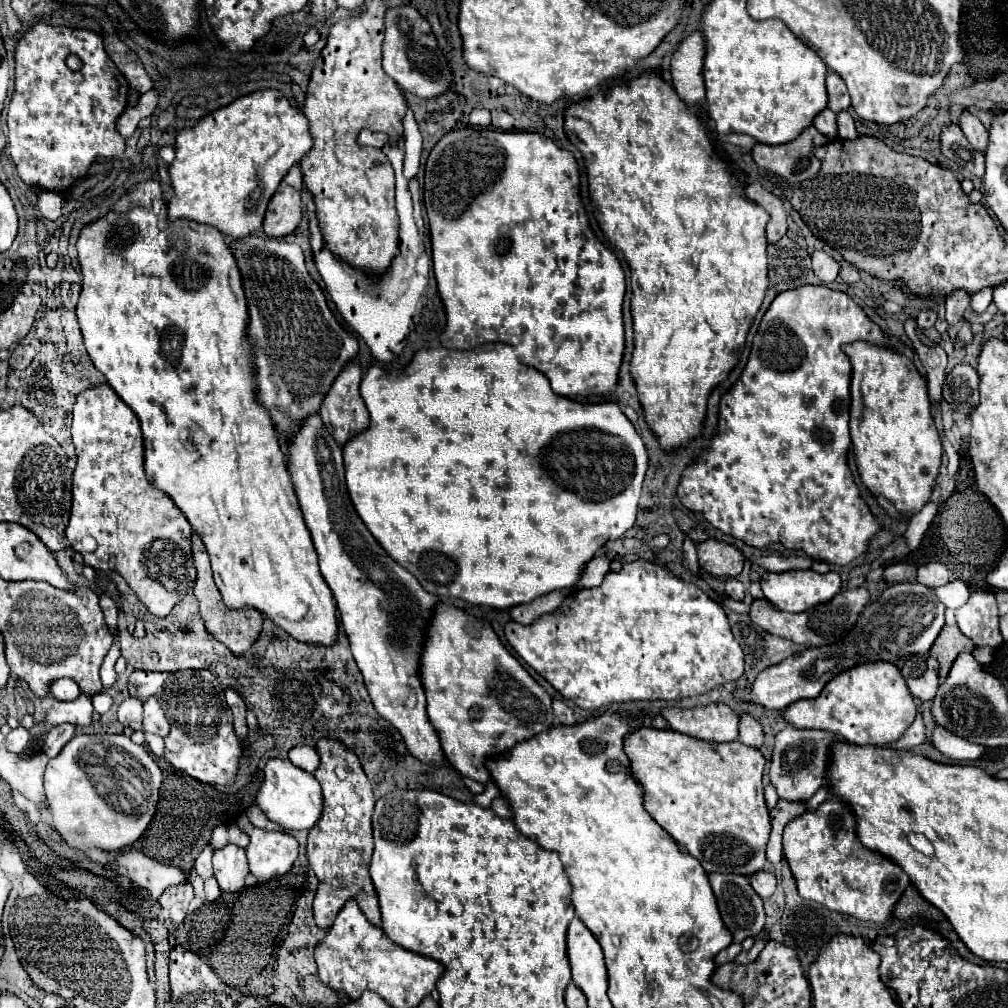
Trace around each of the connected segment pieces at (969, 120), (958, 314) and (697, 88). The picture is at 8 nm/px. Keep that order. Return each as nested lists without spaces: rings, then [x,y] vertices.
[[[969,110],[959,114],[959,122],[957,126],[961,126],[963,134],[967,136],[967,140],[981,152],[985,152],[985,144],[987,144],[987,128],[983,126],[983,122],[973,116]]]
[[[963,290],[951,292],[951,294],[945,298],[945,308],[947,308],[947,322],[949,322],[949,326],[957,326],[957,322],[963,320],[965,310],[969,310],[969,300],[971,300],[971,294],[969,294],[969,292],[963,292]]]
[[[701,30],[691,32],[673,52],[671,58],[673,88],[687,104],[705,100],[703,56],[705,56],[705,38]]]

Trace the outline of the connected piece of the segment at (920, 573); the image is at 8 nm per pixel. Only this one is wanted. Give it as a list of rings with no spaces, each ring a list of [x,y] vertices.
[[[929,562],[917,570],[917,582],[929,588],[939,588],[949,582],[949,570],[939,562]]]

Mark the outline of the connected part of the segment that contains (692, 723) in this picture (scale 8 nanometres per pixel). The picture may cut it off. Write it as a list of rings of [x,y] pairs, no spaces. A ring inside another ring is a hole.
[[[725,704],[699,706],[691,710],[667,708],[661,712],[669,726],[705,742],[733,742],[739,736],[739,716]]]

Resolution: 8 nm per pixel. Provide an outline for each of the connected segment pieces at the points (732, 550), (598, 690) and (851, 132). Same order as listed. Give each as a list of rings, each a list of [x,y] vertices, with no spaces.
[[[705,540],[697,546],[699,566],[703,566],[713,576],[739,576],[743,570],[743,552],[723,540]]]
[[[647,560],[627,562],[619,572],[607,572],[601,586],[571,592],[557,610],[539,616],[531,624],[507,622],[505,638],[563,698],[585,710],[629,700],[701,696],[743,674],[743,650],[731,634],[725,610],[693,582]]]
[[[839,112],[837,114],[837,124],[839,124],[839,138],[845,138],[845,140],[859,138],[859,132],[855,130],[855,122],[849,112]]]

